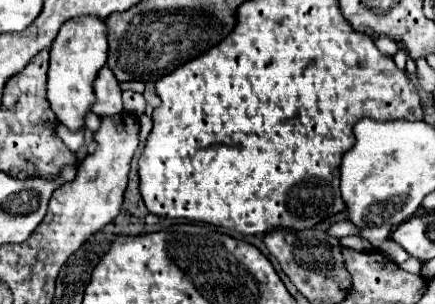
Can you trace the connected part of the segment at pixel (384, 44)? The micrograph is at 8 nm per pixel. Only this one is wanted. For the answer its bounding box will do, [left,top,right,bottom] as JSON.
[375,35,398,58]

